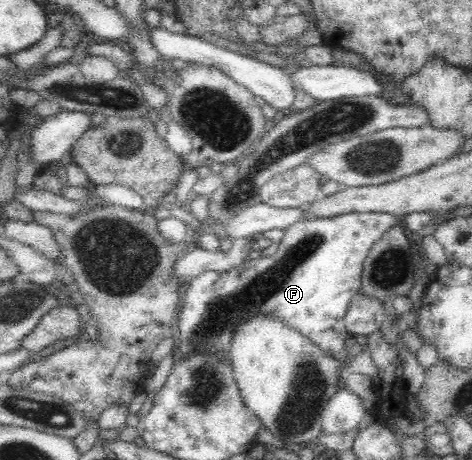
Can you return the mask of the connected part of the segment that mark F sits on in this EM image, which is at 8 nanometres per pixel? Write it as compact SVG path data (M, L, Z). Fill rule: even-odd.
M351 212L331 218L299 220L284 229L284 236L278 243L278 249L270 257L249 258L229 271L202 271L189 281L183 308L179 315L176 315L175 321L178 322L180 331L174 346L176 356L181 357L197 350L211 350L229 357L228 349L235 328L238 328L239 322L244 322L250 315L259 312L275 314L277 318L281 318L317 346L335 355L345 347L345 339L351 336L346 331L344 315L351 299L360 290L360 277L365 258L375 242L398 221L402 221L402 218L375 212Z

